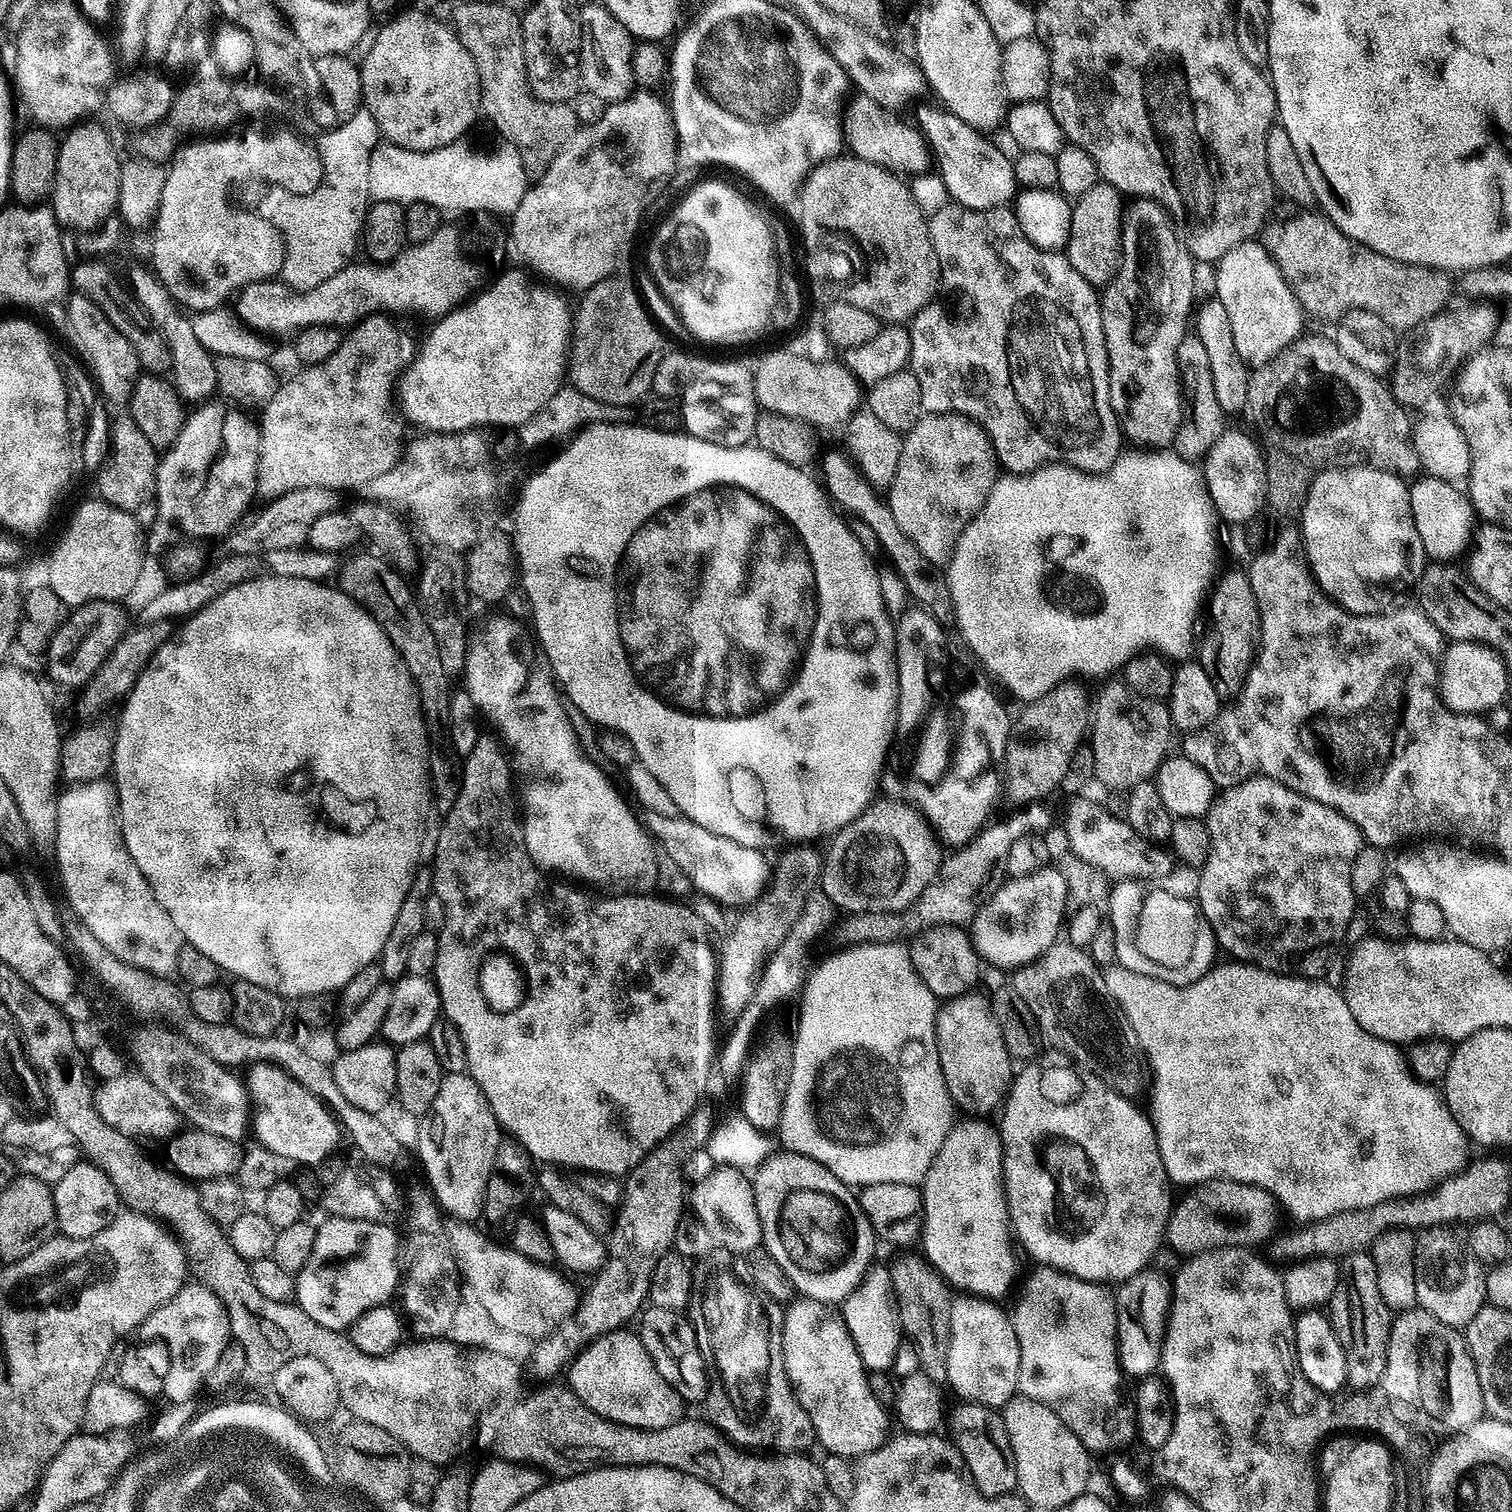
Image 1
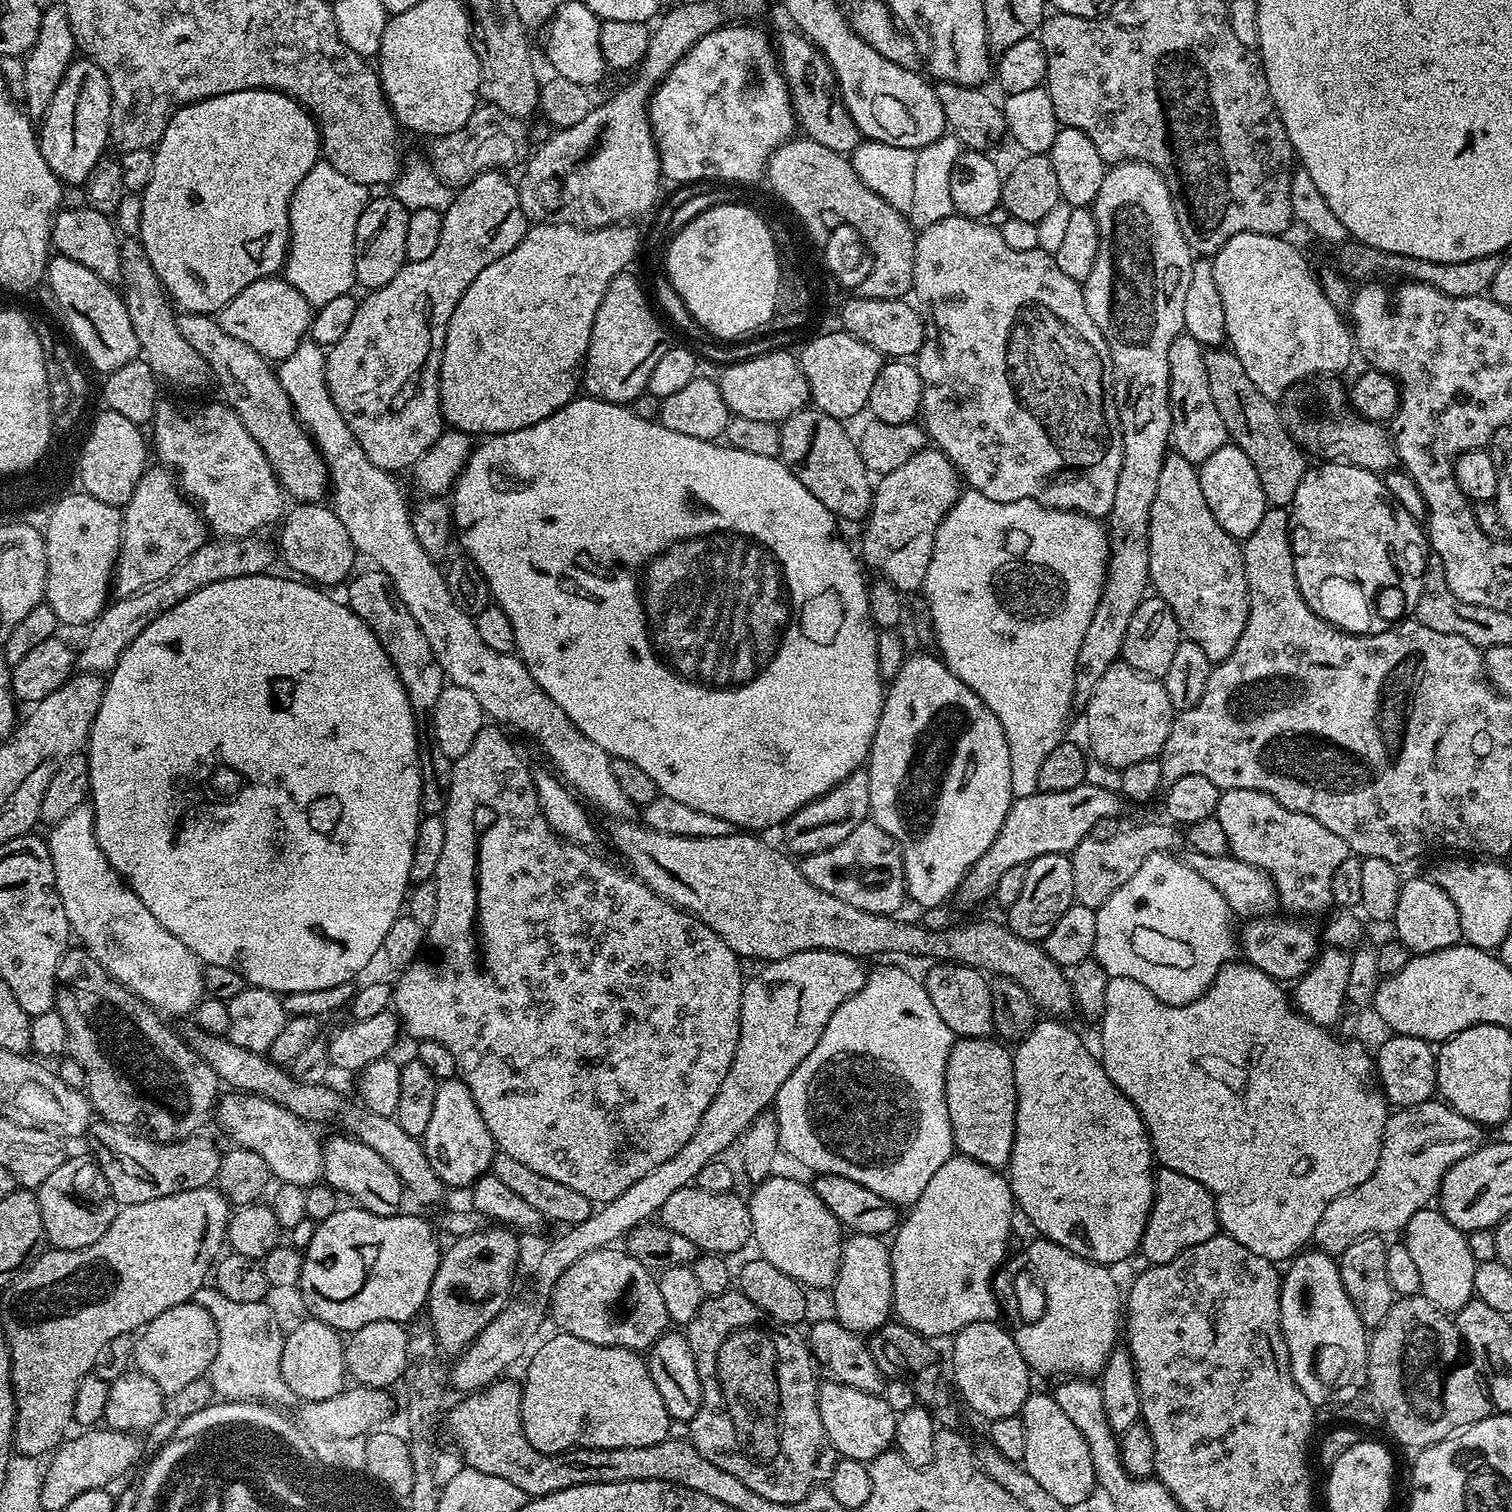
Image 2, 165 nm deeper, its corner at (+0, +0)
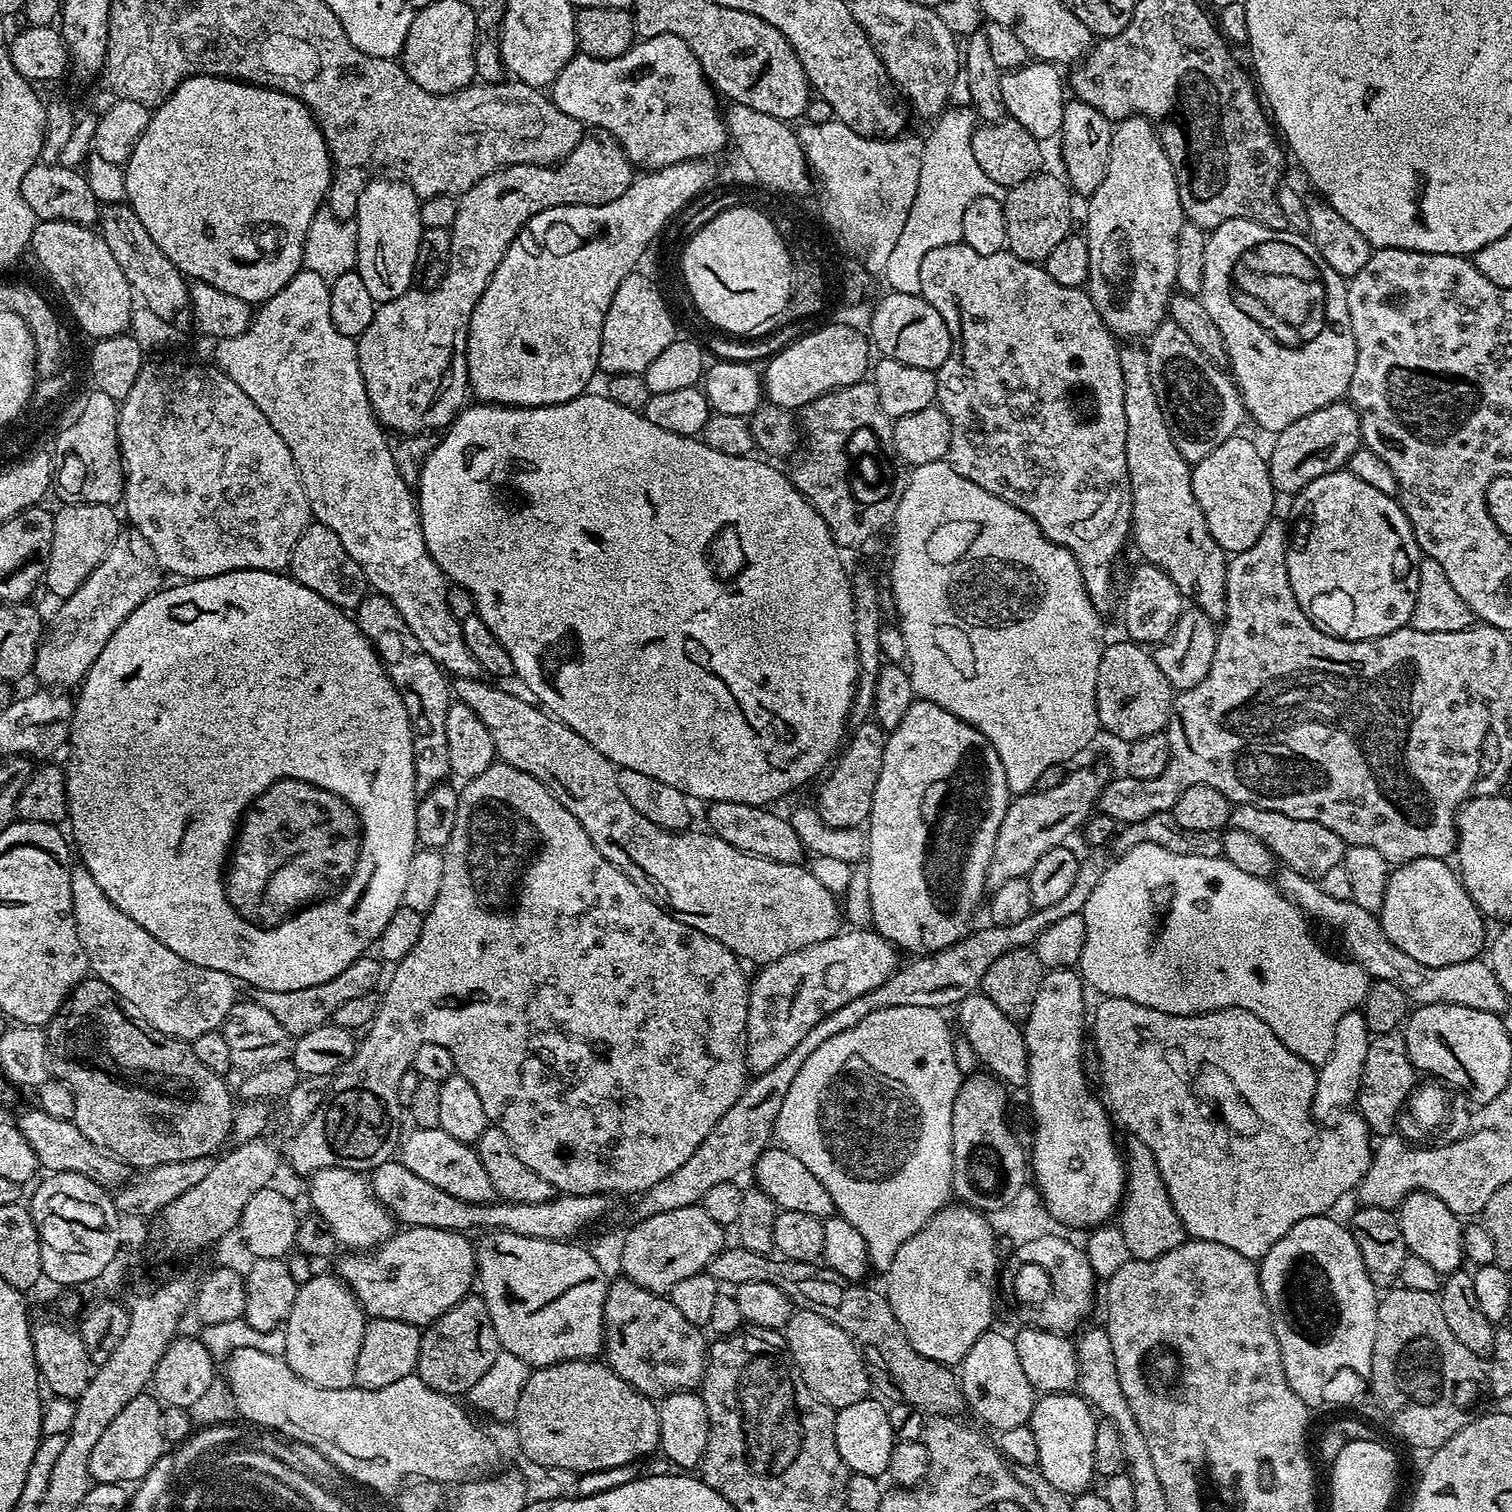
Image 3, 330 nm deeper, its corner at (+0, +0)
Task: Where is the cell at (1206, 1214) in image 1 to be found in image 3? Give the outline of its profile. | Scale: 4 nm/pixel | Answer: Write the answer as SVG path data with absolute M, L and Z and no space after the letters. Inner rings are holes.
M1135 1138L1122 1148L1124 1157L1124 1199L1118 1209L1118 1226L1126 1238L1126 1250L1133 1260L1153 1260L1174 1250L1186 1239L1184 1224L1168 1197L1162 1174L1150 1154L1150 1146Z

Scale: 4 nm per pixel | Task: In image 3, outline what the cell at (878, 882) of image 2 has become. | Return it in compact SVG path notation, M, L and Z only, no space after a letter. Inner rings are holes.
M714 800L707 805L707 808L707 827L718 838L722 838L722 842L730 842L730 846L734 846L746 854L770 858L774 862L798 865L805 863L806 850L802 846L798 834L794 834L791 819L784 817L783 820L782 817L775 816L771 812L773 810L771 807L747 804L746 802L718 802Z

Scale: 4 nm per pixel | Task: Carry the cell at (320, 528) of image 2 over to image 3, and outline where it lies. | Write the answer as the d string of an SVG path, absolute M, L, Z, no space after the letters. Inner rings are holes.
M319 522L309 524L308 529L298 538L292 551L290 575L292 579L302 582L302 586L314 590L314 594L322 594L322 598L326 598L326 602L345 610L354 610L370 592L368 579L362 574L358 562L354 562L354 558L350 558L350 554L346 554L346 546L342 546L342 542L338 542L338 534L334 534L334 530L330 530Z

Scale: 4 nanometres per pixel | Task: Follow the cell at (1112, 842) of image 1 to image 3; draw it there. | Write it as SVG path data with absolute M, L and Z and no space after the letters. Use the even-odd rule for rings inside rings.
M1281 867L1275 873L1274 884L1278 891L1290 903L1298 906L1309 921L1321 924L1324 928L1336 932L1340 944L1345 948L1347 959L1362 966L1373 981L1393 983L1402 990L1409 1005L1453 1004L1454 1006L1470 1006L1470 1010L1486 1010L1497 1014L1510 1004L1510 997L1498 986L1498 978L1494 978L1491 968L1483 959L1470 962L1454 962L1454 966L1422 966L1410 954L1402 954L1390 938L1382 930L1377 913L1362 910L1354 901L1330 898L1321 890L1315 879L1298 874L1294 870Z

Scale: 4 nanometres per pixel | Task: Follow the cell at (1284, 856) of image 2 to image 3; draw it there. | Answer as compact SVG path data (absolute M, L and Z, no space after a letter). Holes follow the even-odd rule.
M1237 804L1232 809L1230 824L1238 830L1246 830L1246 834L1254 834L1254 838L1258 838L1262 846L1269 848L1283 867L1309 878L1318 878L1326 874L1330 866L1338 866L1344 859L1346 847L1344 840L1338 838L1334 830L1326 830L1326 826L1318 822L1310 822L1302 818L1286 818L1286 814L1278 814L1274 810Z

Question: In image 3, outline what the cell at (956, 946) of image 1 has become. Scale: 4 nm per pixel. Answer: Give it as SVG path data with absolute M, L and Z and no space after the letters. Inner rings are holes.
M980 990L962 998L962 1002L955 1005L955 1012L960 1034L970 1042L970 1046L974 1046L974 1054L978 1054L981 1065L1005 1085L1023 1089L1028 1083L1028 1051L1023 1027L1006 1018L1006 1014L1002 1014L1002 1010L998 1010L998 1006L994 1006L994 1002L990 1002L990 998Z

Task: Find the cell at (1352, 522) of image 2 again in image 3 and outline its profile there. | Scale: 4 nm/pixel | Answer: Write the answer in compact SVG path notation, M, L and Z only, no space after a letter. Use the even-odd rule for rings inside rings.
M1341 470L1314 478L1293 500L1288 541L1290 586L1313 624L1340 640L1373 640L1405 627L1418 594L1422 553L1399 499L1374 490L1353 472Z

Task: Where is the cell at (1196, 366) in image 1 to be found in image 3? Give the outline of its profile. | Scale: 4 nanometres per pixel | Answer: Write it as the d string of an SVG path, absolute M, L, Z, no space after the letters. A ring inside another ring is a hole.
M1170 318L1158 325L1146 340L1148 369L1150 382L1154 382L1154 394L1158 394L1158 406L1162 406L1162 418L1166 418L1166 430L1170 430L1170 438L1174 438L1174 446L1178 446L1178 454L1186 458L1188 463L1196 465L1206 454L1218 450L1222 442L1241 431L1240 423L1246 420L1244 402L1240 399L1240 389L1236 387L1231 375L1223 367L1217 366L1190 342L1190 334L1181 330Z

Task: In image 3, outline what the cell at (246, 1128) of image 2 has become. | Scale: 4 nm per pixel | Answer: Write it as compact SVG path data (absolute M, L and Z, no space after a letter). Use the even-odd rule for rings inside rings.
M319 1168L311 1173L309 1184L306 1184L306 1191L312 1199L312 1211L320 1215L329 1223L330 1230L337 1245L348 1250L371 1250L378 1244L384 1243L394 1231L394 1217L385 1208L384 1204L372 1192L372 1185L361 1173L345 1168Z

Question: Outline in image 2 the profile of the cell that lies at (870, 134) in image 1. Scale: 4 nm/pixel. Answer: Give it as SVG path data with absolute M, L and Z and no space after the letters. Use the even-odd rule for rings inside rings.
M791 31L781 34L780 44L778 40L778 59L784 81L788 84L788 93L792 95L796 123L802 132L804 128L803 135L807 139L826 146L826 150L850 154L862 143L862 137L848 107L844 105L834 70L809 40L804 39L799 31Z

